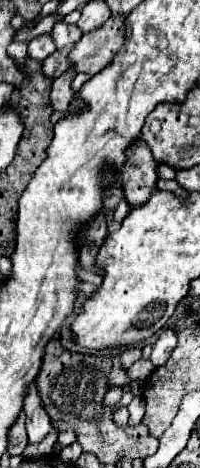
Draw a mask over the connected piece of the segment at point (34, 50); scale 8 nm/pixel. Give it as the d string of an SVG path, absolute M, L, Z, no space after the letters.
M43 34L43 36L37 36L29 42L29 58L35 60L35 62L43 62L47 56L51 56L55 52L55 46L51 42L51 36L49 34Z

